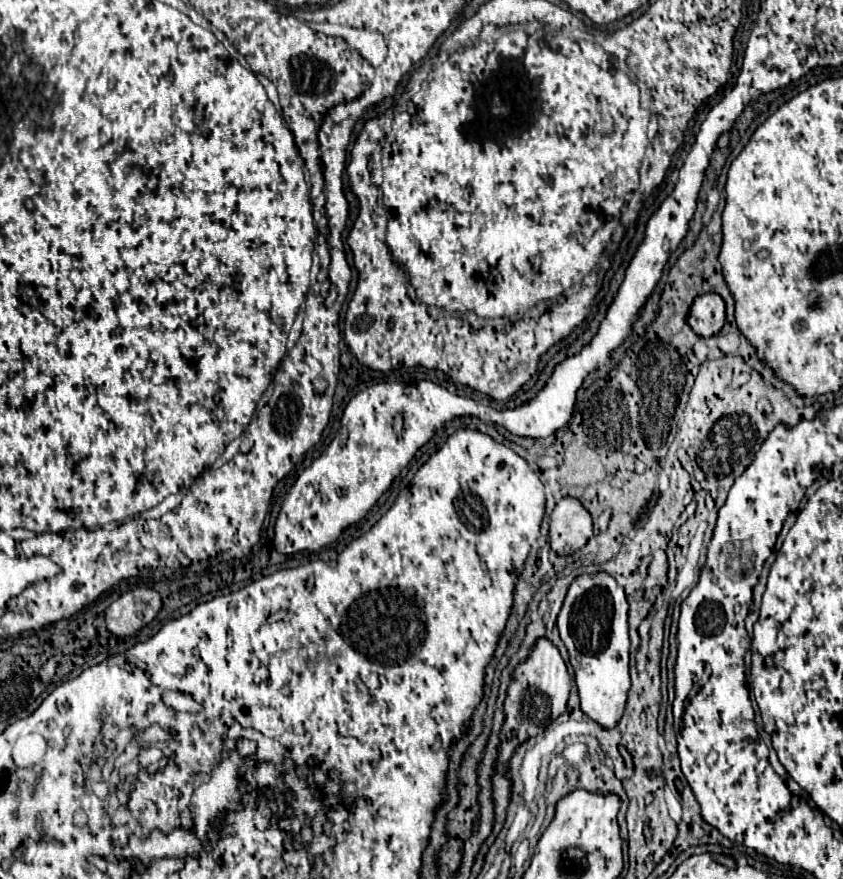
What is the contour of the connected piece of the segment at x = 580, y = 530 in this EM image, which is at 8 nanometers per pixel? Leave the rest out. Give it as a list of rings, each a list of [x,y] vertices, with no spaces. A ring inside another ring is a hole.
[[[573,497],[561,499],[555,511],[551,513],[551,527],[549,527],[551,549],[557,555],[571,555],[579,551],[589,541],[591,535],[593,535],[593,523],[585,507]]]

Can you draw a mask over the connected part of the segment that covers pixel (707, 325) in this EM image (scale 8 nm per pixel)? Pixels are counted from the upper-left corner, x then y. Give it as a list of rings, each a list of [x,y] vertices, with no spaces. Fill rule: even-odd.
[[[717,293],[699,295],[689,311],[689,325],[701,337],[713,337],[725,325],[725,303]]]

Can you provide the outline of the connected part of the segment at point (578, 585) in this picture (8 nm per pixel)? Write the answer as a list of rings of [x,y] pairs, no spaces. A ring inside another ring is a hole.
[[[595,573],[595,575],[581,575],[577,577],[569,593],[565,597],[563,609],[557,619],[557,627],[561,633],[561,639],[571,655],[571,665],[575,671],[575,683],[581,697],[581,711],[599,723],[603,729],[613,729],[619,719],[623,717],[623,709],[627,703],[627,691],[629,691],[629,633],[627,633],[627,611],[629,603],[625,599],[623,587],[617,585],[617,581],[607,573]]]

